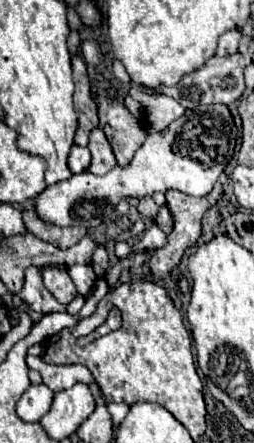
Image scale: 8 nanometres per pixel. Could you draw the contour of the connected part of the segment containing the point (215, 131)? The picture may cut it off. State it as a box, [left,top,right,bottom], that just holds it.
[35,104,237,228]

